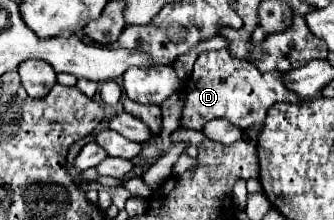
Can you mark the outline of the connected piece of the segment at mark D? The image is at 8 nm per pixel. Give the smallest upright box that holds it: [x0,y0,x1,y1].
[181,49,301,131]

